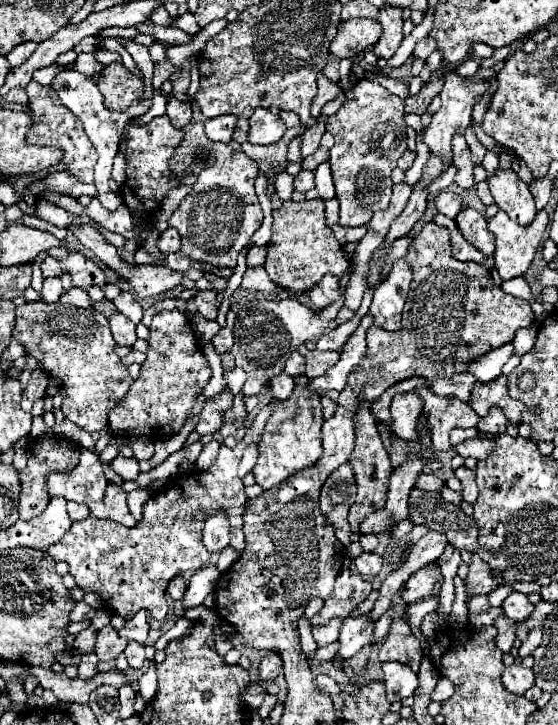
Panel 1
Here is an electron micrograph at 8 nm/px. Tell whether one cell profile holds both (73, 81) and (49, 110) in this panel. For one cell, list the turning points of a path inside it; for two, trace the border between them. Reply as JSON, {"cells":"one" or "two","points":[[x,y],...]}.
{"cells":"two","points":[[51,86],[57,92],[60,99],[59,103],[65,105],[67,109],[70,109],[81,120],[85,133],[88,133],[89,139],[93,144]]}

